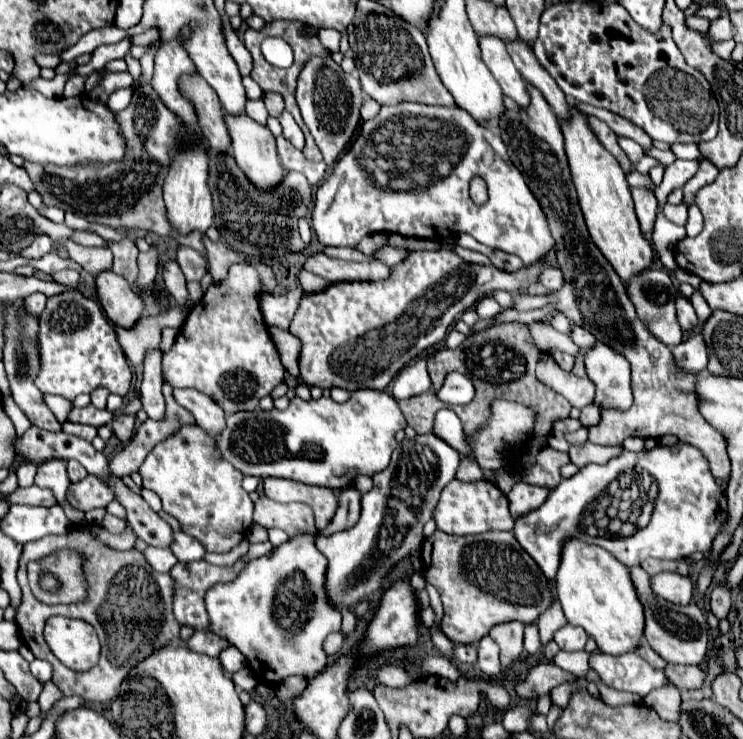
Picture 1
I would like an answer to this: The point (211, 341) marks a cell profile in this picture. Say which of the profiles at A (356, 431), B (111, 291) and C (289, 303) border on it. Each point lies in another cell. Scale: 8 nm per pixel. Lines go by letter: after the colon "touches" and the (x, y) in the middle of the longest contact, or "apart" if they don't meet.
A: touches (242, 410)
B: apart
C: touches (261, 311)

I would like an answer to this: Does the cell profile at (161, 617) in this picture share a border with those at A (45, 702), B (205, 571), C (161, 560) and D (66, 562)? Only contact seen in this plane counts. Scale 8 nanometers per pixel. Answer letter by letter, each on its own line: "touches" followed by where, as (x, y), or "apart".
A: touches (58, 688)
B: touches (172, 600)
C: touches (151, 565)
D: touches (48, 556)

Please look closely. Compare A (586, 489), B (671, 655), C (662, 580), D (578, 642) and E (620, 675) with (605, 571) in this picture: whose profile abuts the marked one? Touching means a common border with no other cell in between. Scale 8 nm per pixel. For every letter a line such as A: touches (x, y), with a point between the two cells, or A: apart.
A: touches (586, 543)
B: touches (638, 601)
C: apart
D: touches (580, 627)
E: touches (618, 654)

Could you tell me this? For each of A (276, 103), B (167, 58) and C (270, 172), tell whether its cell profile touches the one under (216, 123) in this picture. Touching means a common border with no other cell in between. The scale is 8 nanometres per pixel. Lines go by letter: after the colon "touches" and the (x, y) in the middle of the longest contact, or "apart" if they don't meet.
A: apart
B: touches (189, 100)
C: touches (227, 130)

